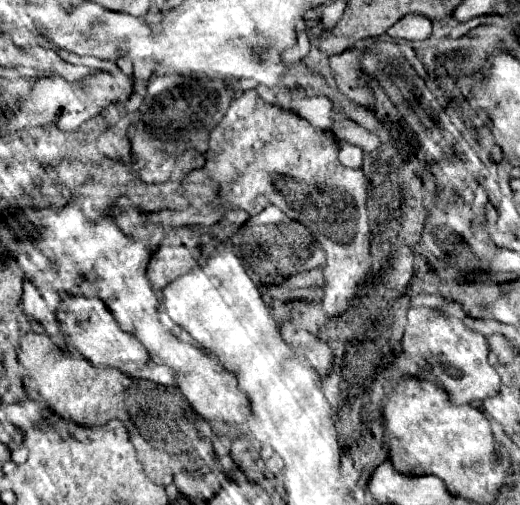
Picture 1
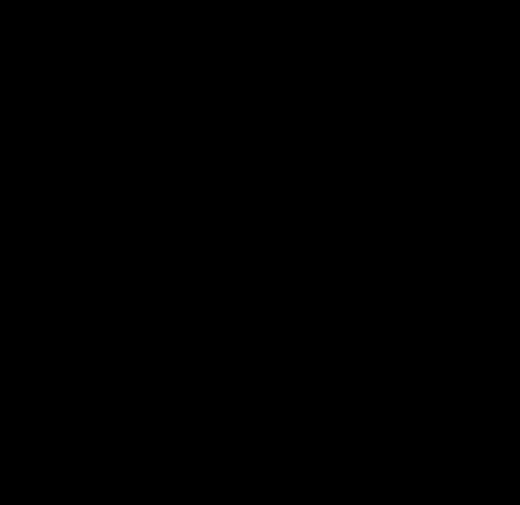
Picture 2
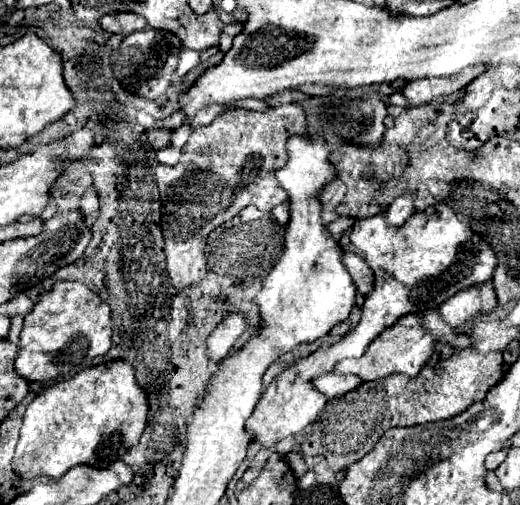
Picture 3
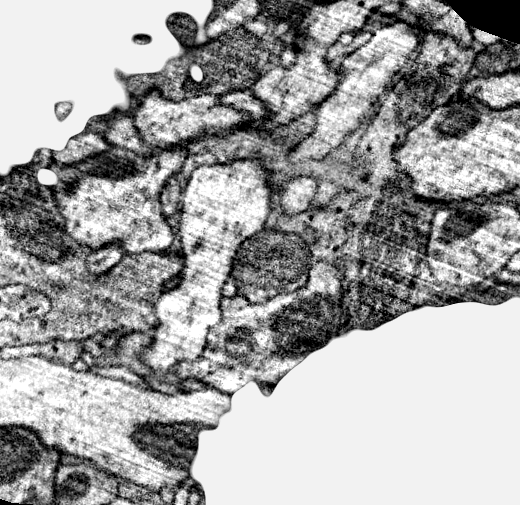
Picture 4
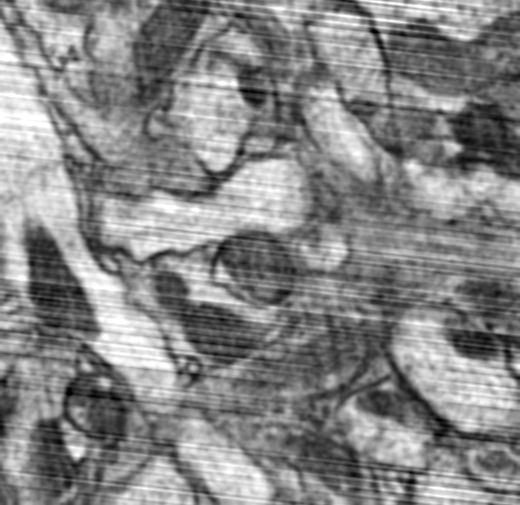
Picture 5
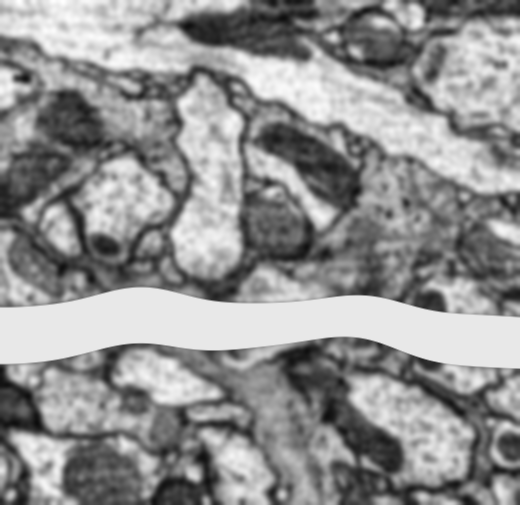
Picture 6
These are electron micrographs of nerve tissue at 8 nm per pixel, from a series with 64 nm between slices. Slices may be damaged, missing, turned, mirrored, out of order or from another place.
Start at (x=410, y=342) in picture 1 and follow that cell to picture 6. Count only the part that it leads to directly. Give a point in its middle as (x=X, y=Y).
(x=449, y=305)

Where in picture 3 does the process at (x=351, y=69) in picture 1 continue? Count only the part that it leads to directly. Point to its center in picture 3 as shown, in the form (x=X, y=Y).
(x=188, y=58)

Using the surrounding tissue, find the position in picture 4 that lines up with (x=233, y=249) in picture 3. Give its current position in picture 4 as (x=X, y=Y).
(x=284, y=265)

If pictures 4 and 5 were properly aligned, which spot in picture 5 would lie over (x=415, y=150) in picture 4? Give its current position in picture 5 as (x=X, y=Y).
(x=430, y=326)

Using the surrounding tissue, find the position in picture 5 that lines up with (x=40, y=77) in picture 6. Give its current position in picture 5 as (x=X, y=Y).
(x=58, y=70)

